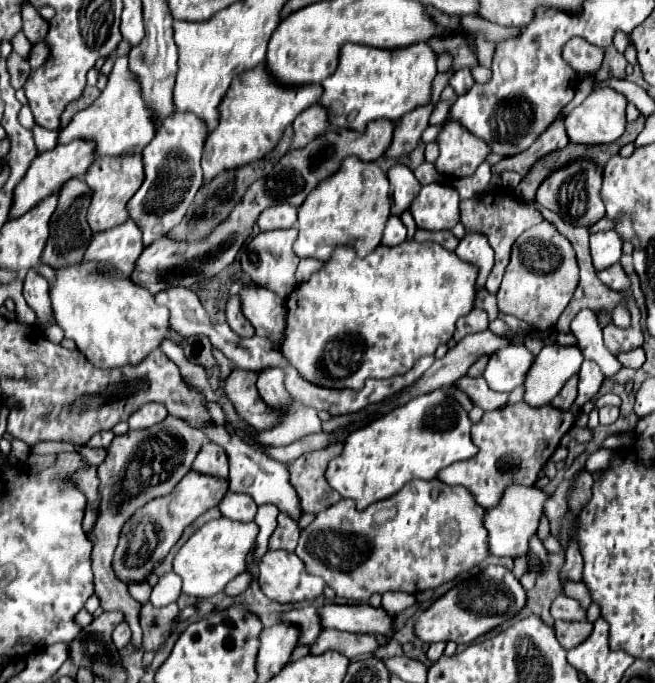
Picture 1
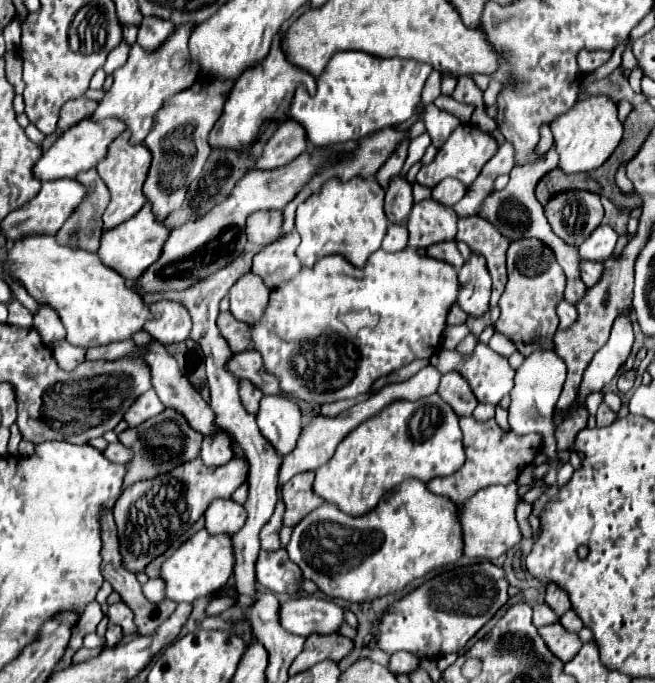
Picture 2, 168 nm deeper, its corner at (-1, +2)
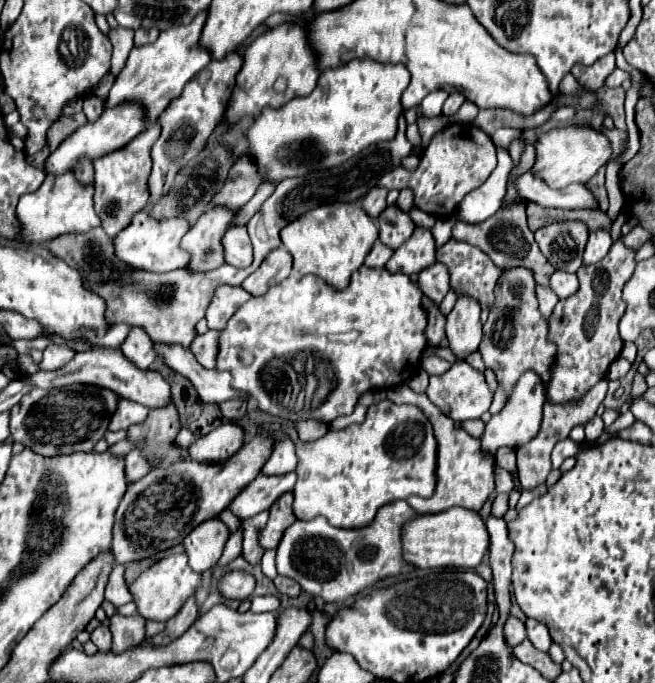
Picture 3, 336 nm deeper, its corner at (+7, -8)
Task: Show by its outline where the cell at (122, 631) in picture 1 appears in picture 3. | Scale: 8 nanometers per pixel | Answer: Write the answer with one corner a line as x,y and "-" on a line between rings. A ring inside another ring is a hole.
100,623
100,625
92,631
92,637
90,637
90,639
94,641
94,645
96,645
100,651
108,651
110,645
112,645
112,633
110,633
110,629
108,629
106,623

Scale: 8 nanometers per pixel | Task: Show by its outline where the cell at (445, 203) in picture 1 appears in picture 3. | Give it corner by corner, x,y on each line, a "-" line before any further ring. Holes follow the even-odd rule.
416,227
416,235
398,247
390,261
386,263
388,271
400,271
406,275
414,275
436,261
436,241
430,229

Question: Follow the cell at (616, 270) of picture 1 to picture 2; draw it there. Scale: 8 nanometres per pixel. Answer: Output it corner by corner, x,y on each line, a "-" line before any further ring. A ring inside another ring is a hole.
580,261
580,277
582,277
582,281
584,281
586,287
596,285
596,281
600,279
600,273
602,273
602,263

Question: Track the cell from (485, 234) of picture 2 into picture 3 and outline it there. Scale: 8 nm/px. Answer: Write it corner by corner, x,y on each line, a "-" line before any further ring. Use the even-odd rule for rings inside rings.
450,239
448,243
444,243
436,251
436,259
448,267
448,271
450,271
450,285
458,293
464,293
464,295
470,295
470,297
478,299
482,309
490,309
494,305
494,287
496,287
496,281
498,281
502,269
496,267
492,263
492,259
482,249
478,249
478,247
474,247
474,245
466,243
466,241

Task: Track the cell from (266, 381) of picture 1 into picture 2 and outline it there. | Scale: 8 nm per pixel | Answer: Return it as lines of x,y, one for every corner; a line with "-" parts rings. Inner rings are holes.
266,395
260,401
258,409
258,427
260,433
270,441
270,445
284,457
288,455
298,441
302,421
298,403
280,395

